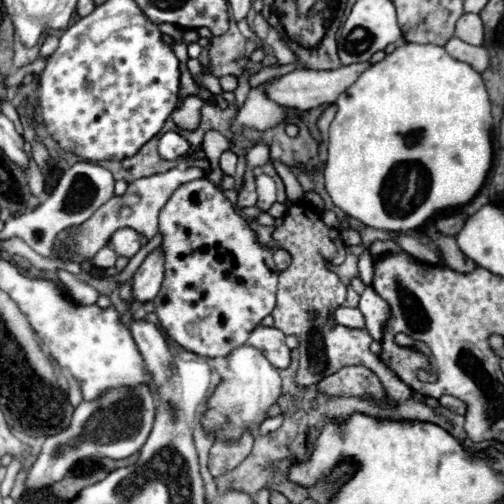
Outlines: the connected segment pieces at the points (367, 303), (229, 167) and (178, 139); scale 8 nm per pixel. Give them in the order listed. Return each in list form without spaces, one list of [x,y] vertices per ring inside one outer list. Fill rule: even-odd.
[[[366,286],[364,294],[360,296],[360,304],[358,304],[360,312],[366,318],[366,330],[370,332],[370,336],[374,340],[382,340],[384,336],[384,328],[386,322],[390,320],[390,308],[388,302],[384,298],[380,298],[372,286]]]
[[[226,150],[222,156],[220,156],[220,168],[224,172],[224,176],[234,176],[236,172],[236,154],[232,150]]]
[[[166,132],[159,139],[158,152],[166,160],[180,158],[188,152],[188,142],[178,134],[178,132]]]

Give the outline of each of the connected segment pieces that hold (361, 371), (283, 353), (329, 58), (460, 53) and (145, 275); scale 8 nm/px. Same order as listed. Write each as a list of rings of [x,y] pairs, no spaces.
[[[346,366],[336,374],[326,376],[318,382],[318,390],[328,396],[384,396],[380,380],[364,366]]]
[[[256,326],[254,332],[248,338],[248,344],[262,350],[262,354],[268,358],[268,362],[274,368],[288,368],[290,364],[290,350],[284,342],[284,334],[278,328],[264,328]]]
[[[338,20],[332,22],[328,32],[324,34],[320,48],[302,48],[300,44],[288,40],[288,46],[294,50],[298,56],[298,62],[304,62],[306,68],[310,70],[330,70],[340,66],[338,50],[336,50],[336,30],[338,30]]]
[[[452,38],[444,48],[452,58],[470,64],[478,72],[484,72],[490,68],[490,54],[488,54],[488,48],[484,46],[472,46],[462,42],[460,38]]]
[[[156,248],[146,256],[146,260],[132,278],[134,298],[140,302],[154,300],[156,294],[160,292],[162,280],[164,280],[164,252],[162,248]]]

